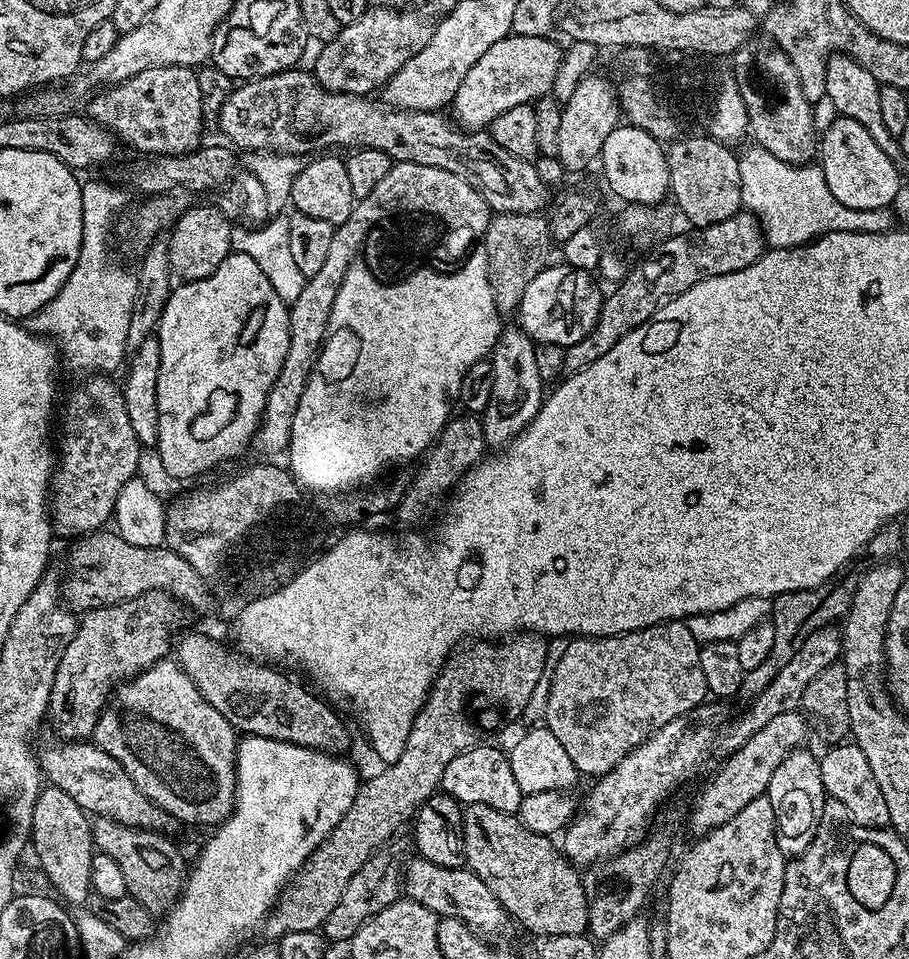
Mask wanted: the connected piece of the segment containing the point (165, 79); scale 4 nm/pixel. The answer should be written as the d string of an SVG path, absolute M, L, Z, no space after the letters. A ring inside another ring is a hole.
M175 64L154 70L142 70L142 74L134 74L133 77L142 82L154 82L154 120L152 116L142 116L138 128L134 128L134 132L124 132L126 138L117 134L117 141L129 149L137 148L140 151L137 153L149 156L181 156L201 147L200 135L206 131L206 125L196 72L192 68L183 68Z

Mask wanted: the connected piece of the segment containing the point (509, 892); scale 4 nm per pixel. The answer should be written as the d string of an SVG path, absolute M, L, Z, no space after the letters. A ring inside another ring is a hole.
M466 804L463 805L463 809L464 864L471 872L478 874L482 882L486 882L490 894L498 898L498 902L508 912L509 917L515 923L517 920L526 931L540 936L539 938L562 934L585 935L588 932L590 892L587 887L584 889L584 880L580 877L581 869L564 855L557 841L550 836L534 834L534 830L521 824L519 815L494 810L494 806Z

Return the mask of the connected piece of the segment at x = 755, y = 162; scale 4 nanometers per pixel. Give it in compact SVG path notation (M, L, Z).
M751 147L740 156L740 200L741 205L758 219L769 247L800 247L826 233L880 233L891 229L892 214L888 208L853 210L838 202L830 194L830 186L826 186L824 171L815 163L782 162L782 158L774 158L770 150Z

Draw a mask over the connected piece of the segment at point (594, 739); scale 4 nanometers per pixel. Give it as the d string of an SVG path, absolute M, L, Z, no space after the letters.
M666 620L637 632L623 632L620 636L578 636L565 644L568 645L564 653L557 660L555 657L550 672L552 685L548 688L544 716L554 738L558 738L566 754L570 754L570 762L574 762L577 773L599 778L614 771L622 758L646 737L666 726L666 722L692 714L704 699L709 699L706 678L702 674L702 646L694 634L690 634L684 620Z

